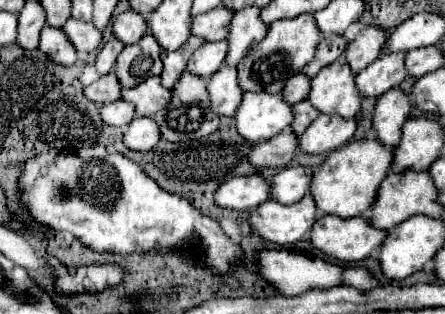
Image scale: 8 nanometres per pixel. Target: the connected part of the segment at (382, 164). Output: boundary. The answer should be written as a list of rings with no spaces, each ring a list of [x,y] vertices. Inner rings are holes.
[[[354,139],[344,147],[332,151],[328,159],[316,169],[310,191],[320,211],[338,217],[356,217],[366,215],[376,199],[376,187],[386,179],[392,165],[392,149],[386,149],[378,139]],[[340,207],[340,211],[338,211]],[[362,209],[366,209],[362,213]]]

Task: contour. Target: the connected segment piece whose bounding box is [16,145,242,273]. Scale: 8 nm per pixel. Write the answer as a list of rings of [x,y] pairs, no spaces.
[[[104,145],[80,147],[78,153],[48,149],[46,153],[32,155],[20,165],[20,177],[16,187],[20,203],[28,209],[28,215],[38,227],[52,229],[56,233],[72,233],[72,237],[76,237],[92,251],[128,255],[152,251],[156,243],[162,249],[172,249],[184,241],[194,241],[200,243],[206,251],[206,263],[220,273],[226,273],[232,263],[242,257],[240,245],[226,237],[214,219],[200,215],[186,199],[168,195],[168,191],[164,191],[162,187],[158,187],[158,183],[154,183],[154,179],[144,175],[144,171],[140,171],[140,167],[136,167],[132,159],[120,153],[108,153]]]

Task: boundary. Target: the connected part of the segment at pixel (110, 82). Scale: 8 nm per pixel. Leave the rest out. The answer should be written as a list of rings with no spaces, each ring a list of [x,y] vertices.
[[[108,73],[86,87],[86,97],[94,99],[98,103],[110,103],[110,101],[120,99],[120,91],[122,91],[120,81],[116,79],[114,73]]]

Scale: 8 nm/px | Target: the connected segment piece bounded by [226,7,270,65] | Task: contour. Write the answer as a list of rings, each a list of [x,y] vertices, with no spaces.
[[[246,7],[238,11],[230,25],[230,49],[226,57],[226,65],[236,65],[256,43],[260,43],[268,31],[268,23],[260,19],[260,7]]]

